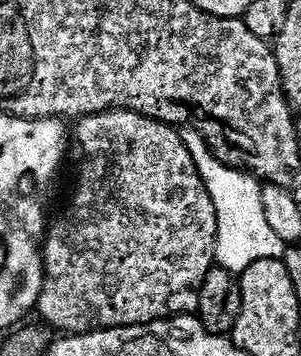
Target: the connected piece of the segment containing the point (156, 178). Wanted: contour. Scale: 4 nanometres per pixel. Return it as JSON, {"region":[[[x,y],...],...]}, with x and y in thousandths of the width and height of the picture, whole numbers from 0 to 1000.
{"region":[[[369,309],[362,315],[322,315],[312,326],[279,326],[256,340],[259,348],[259,416],[276,427],[272,452],[259,461],[259,497],[246,506],[246,542],[233,551],[233,576],[219,584],[219,598],[196,612],[193,621],[169,626],[159,640],[159,660],[146,674],[146,728],[153,736],[153,789],[140,806],[140,823],[126,840],[123,885],[140,885],[156,913],[169,924],[189,927],[206,938],[269,938],[276,933],[336,933],[346,921],[435,921],[442,910],[498,910],[508,899],[545,899],[555,893],[581,893],[591,888],[635,885],[654,874],[661,860],[661,815],[674,809],[674,792],[691,767],[714,744],[714,691],[724,685],[724,615],[718,612],[714,570],[704,567],[701,548],[691,545],[688,525],[678,522],[674,503],[651,478],[651,461],[638,449],[638,438],[625,430],[625,416],[611,410],[605,396],[605,374],[588,357],[561,348],[535,348],[528,337],[508,337],[488,326],[468,326],[449,315],[415,309]]]}

